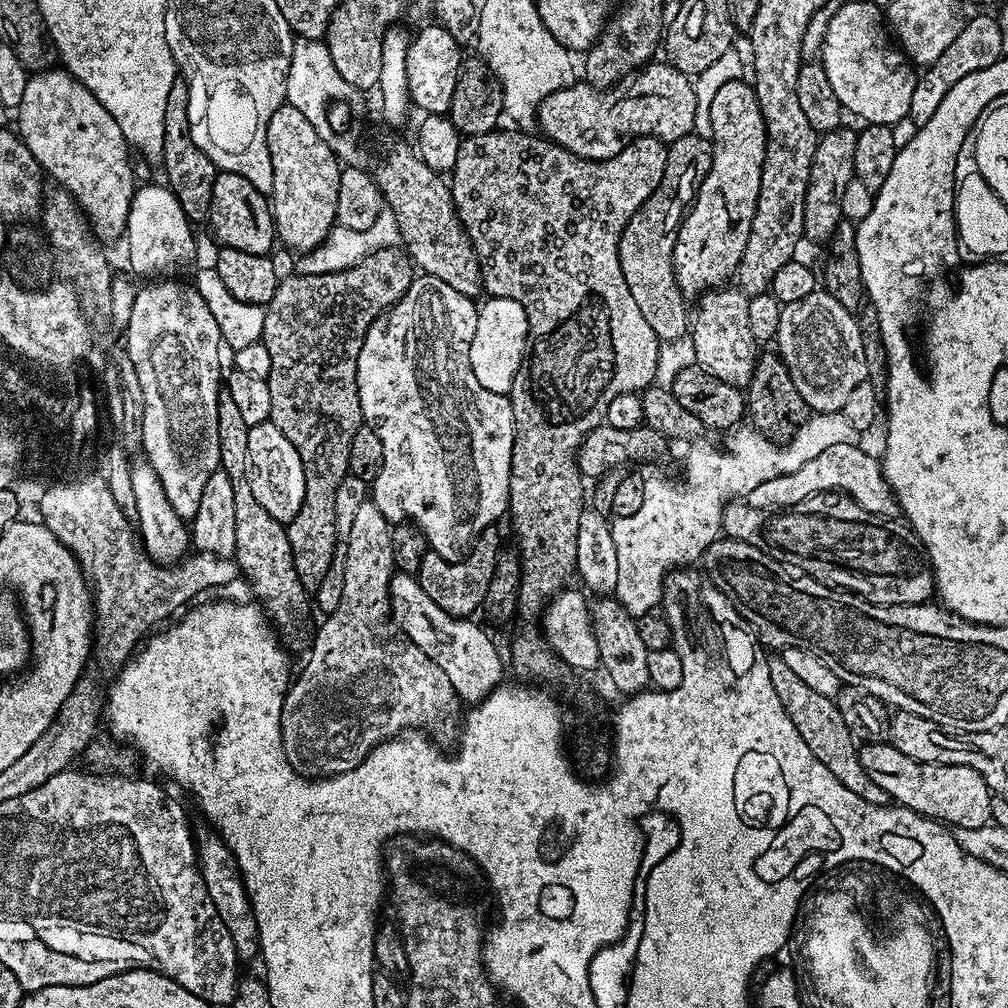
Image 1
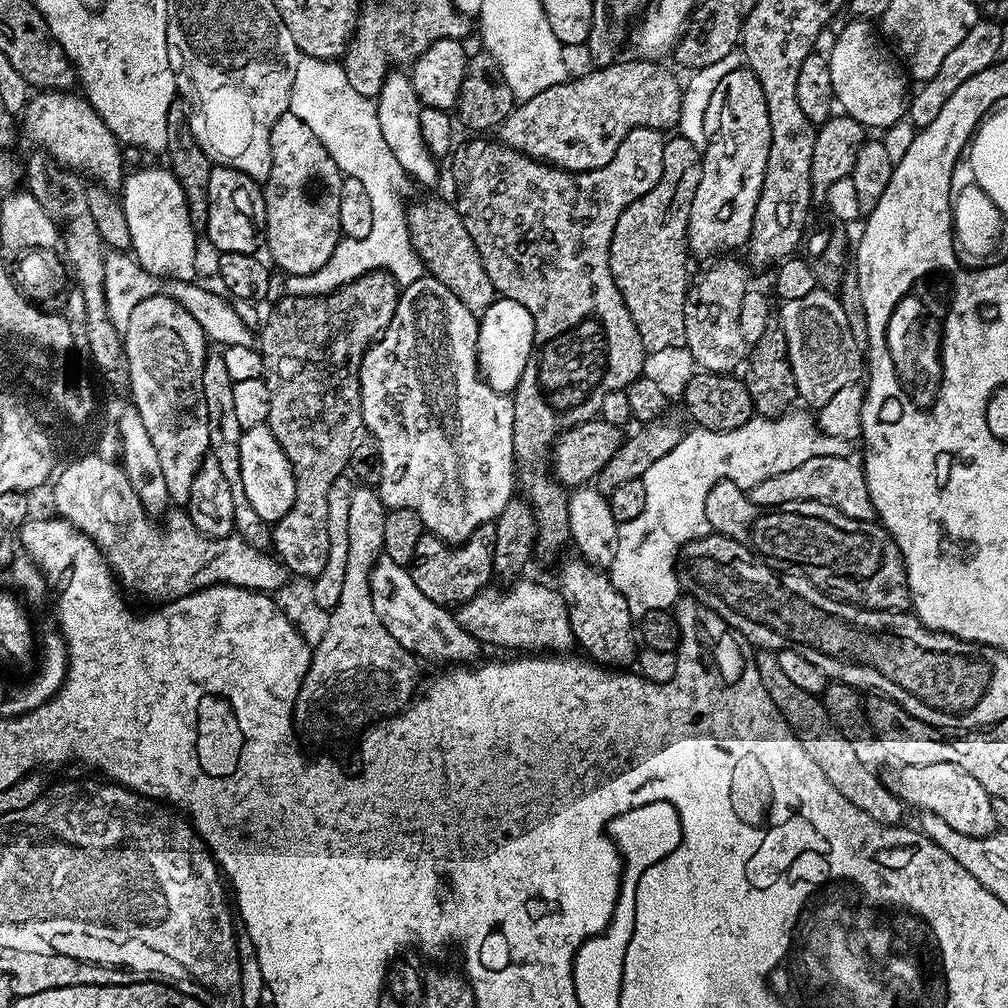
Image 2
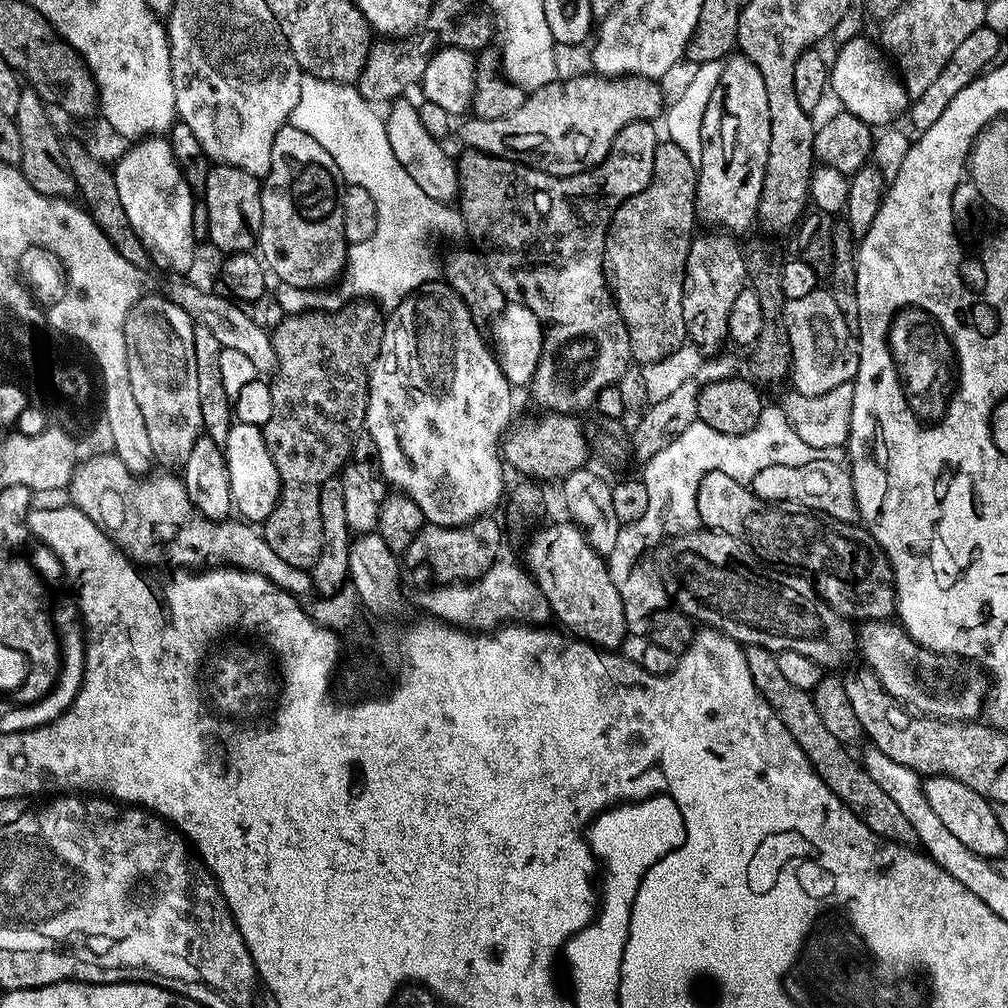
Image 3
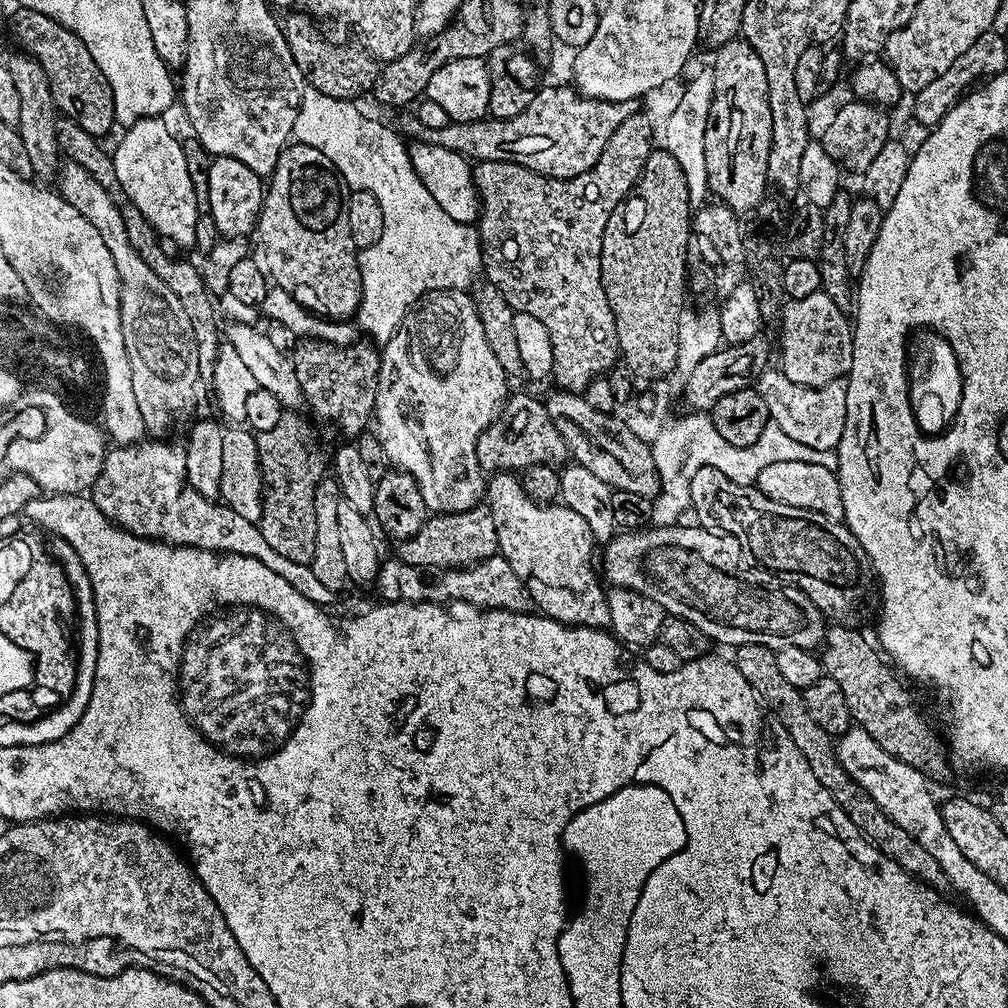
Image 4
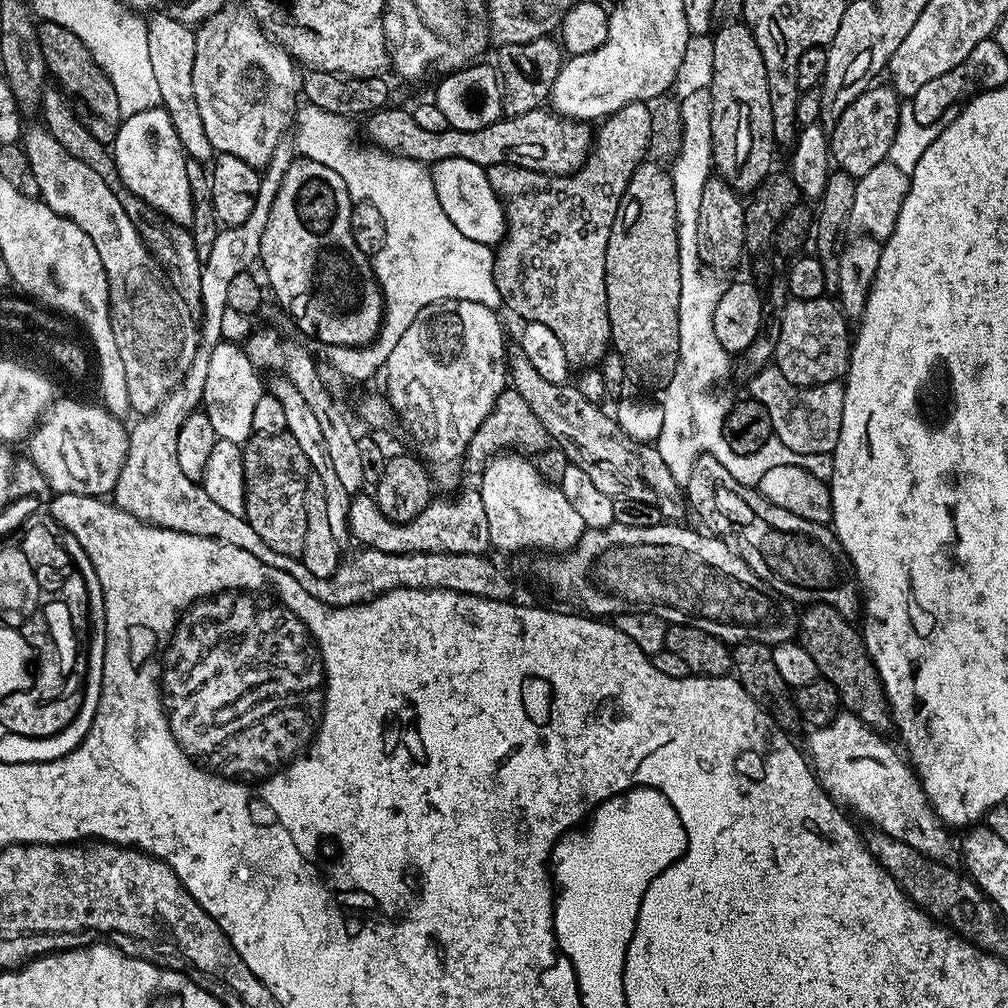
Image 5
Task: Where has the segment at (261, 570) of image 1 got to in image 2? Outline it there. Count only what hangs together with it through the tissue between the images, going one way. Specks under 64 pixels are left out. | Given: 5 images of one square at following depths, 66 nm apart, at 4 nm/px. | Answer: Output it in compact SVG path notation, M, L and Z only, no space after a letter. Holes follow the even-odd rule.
M209 351L204 360L202 396L206 398L206 418L210 426L210 442L208 443L210 456L217 460L222 472L226 474L234 498L235 531L243 536L248 543L254 544L258 548L267 549L270 544L269 525L258 516L257 511L246 498L246 491L243 490L239 443L242 441L245 428L238 422L238 409L234 407L234 382L230 378L230 370L226 370L223 351Z

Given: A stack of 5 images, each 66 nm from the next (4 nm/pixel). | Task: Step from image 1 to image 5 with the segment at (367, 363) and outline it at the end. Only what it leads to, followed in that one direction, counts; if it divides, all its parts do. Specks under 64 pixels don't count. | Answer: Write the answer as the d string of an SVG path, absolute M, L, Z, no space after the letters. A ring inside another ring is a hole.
M444 300L440 304L431 304L422 309L414 318L414 322L410 322L410 326L406 326L406 334L402 334L402 338L398 338L398 346L394 346L390 358L384 363L382 376L385 376L384 384L386 395L388 397L388 405L392 407L395 419L400 420L408 427L408 432L414 439L420 443L419 455L430 465L430 476L438 485L444 488L455 489L456 483L460 480L460 472L462 473L462 461L464 458L464 450L470 438L474 436L474 430L478 430L478 426L482 426L482 422L486 418L486 414L490 414L490 410L494 406L494 402L498 398L498 394L502 394L506 387L506 339L504 340L504 330L500 326L500 320L496 317L497 313L493 309L487 308L482 302L466 302L465 300Z

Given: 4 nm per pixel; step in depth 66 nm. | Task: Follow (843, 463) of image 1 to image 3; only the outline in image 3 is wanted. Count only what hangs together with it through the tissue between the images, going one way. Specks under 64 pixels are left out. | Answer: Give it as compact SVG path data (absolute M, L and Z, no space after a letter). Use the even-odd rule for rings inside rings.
M810 460L800 466L769 466L754 475L750 487L758 499L766 500L769 504L790 502L806 506L847 524L853 523L858 516L852 473L844 464Z

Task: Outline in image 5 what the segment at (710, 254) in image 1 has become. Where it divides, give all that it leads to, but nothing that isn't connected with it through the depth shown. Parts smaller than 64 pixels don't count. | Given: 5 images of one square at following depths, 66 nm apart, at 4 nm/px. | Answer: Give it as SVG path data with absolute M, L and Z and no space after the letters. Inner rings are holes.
M724 22L719 27L712 36L712 163L719 179L724 180L735 192L751 194L774 168L772 148L775 149L777 143L774 138L774 118L770 114L768 75L762 54L754 42L754 34L747 24Z

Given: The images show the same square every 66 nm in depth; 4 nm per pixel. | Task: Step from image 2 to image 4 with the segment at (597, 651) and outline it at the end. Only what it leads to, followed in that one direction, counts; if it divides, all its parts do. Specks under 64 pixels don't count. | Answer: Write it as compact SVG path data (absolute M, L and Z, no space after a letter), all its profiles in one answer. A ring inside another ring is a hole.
M508 470L497 471L487 481L486 503L498 530L499 555L504 556L506 562L510 562L514 574L518 574L518 578L526 586L533 605L537 609L540 607L549 621L557 620L558 623L564 624L563 626L607 629L611 622L608 593L598 572L596 577L596 572L592 569L594 541L588 523L566 506L556 508L557 506L545 506L543 503L532 501L524 493L521 477Z

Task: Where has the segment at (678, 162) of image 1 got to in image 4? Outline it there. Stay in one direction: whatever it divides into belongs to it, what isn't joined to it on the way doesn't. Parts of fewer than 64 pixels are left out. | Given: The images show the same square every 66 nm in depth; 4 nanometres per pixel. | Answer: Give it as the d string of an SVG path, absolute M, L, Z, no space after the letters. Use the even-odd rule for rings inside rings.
M666 148L655 149L650 158L646 158L638 191L629 195L628 199L614 210L614 214L610 214L610 222L604 231L600 255L602 290L606 290L606 298L614 314L623 367L637 381L640 379L660 382L665 379L663 376L668 371L672 372L676 368L679 318L686 308L684 292L686 293L688 236L692 232L693 211L682 167L674 158L674 154Z

